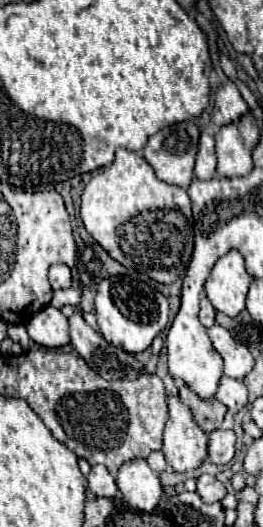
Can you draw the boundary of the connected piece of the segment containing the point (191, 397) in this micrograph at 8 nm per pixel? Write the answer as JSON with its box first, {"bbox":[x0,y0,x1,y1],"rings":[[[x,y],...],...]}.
{"bbox":[180,385,226,433],"rings":[[[188,385],[180,387],[180,399],[190,407],[190,411],[194,415],[194,421],[198,423],[198,427],[204,433],[210,433],[210,431],[214,431],[222,425],[226,407],[218,399],[214,399],[214,397],[202,399]]]}

